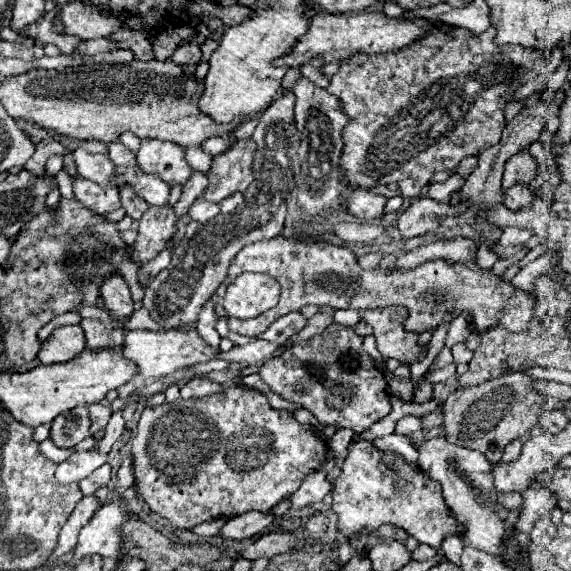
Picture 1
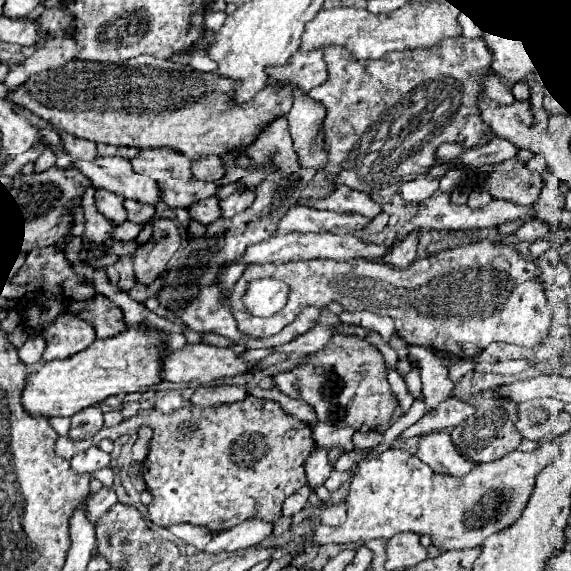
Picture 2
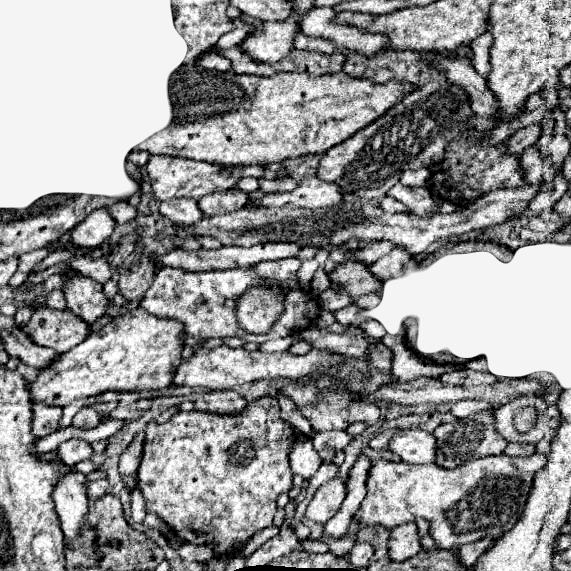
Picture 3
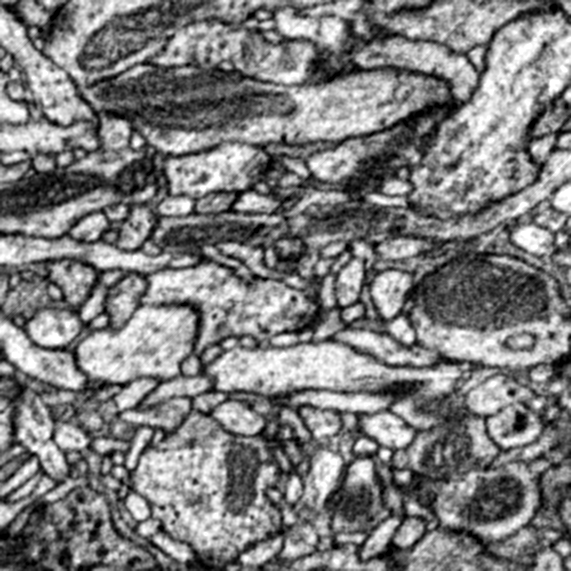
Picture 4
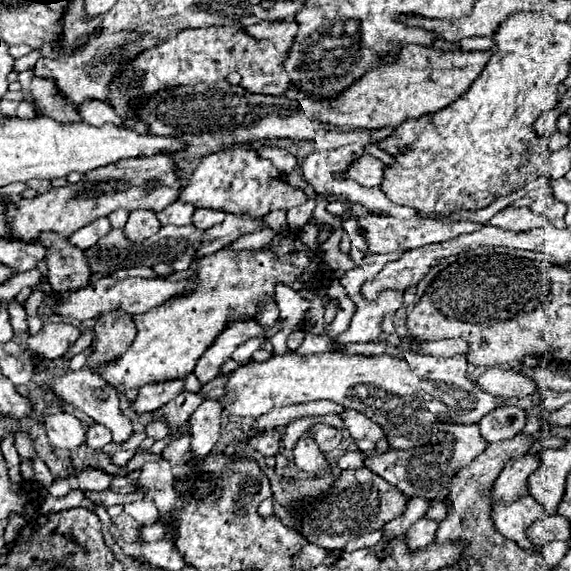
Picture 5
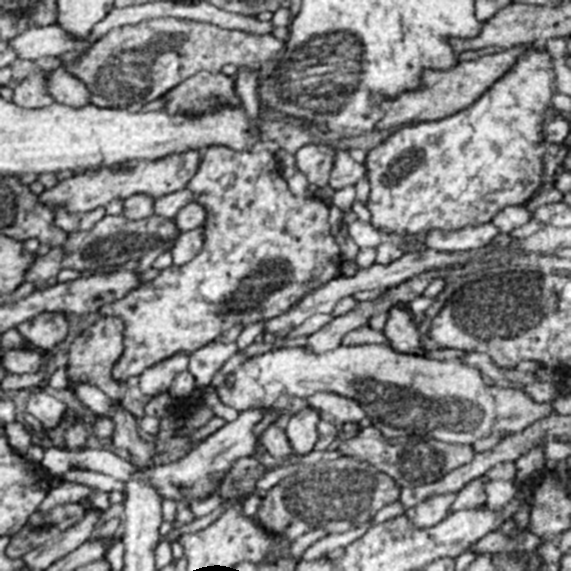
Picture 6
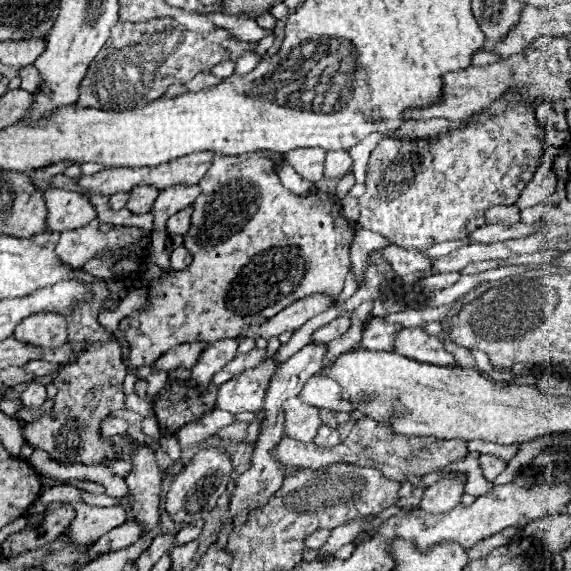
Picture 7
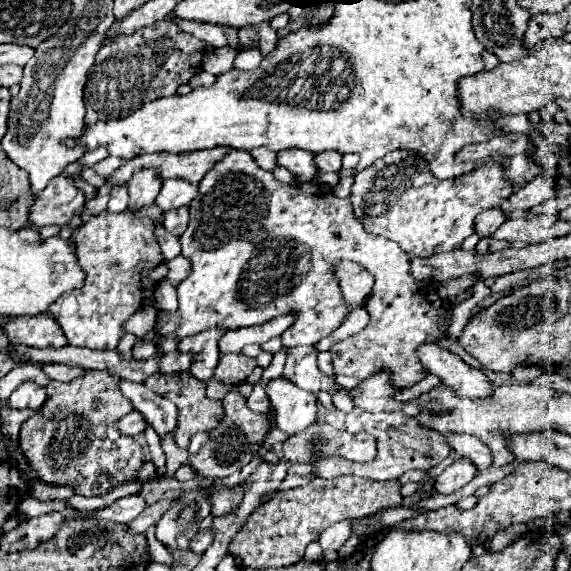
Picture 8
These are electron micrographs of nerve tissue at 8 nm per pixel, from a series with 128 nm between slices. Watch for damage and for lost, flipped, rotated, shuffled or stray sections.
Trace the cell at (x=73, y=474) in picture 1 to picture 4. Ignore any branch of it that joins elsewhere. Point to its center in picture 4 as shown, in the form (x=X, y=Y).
(x=67, y=436)

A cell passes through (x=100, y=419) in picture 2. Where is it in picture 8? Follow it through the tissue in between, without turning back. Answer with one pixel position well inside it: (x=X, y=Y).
(x=135, y=424)

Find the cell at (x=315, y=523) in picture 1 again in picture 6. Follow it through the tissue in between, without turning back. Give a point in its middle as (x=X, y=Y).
(x=301, y=432)

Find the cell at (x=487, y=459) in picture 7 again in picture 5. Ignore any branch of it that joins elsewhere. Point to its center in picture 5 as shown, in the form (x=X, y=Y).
(x=511, y=485)

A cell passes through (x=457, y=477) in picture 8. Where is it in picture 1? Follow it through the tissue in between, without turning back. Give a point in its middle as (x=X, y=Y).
(x=390, y=557)

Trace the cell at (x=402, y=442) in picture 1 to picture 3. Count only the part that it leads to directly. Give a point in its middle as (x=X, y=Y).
(x=327, y=444)

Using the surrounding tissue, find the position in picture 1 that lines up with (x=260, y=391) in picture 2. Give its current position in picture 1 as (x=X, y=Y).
(x=252, y=390)

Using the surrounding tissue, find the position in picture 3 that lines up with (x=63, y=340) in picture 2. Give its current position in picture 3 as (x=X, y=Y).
(x=55, y=339)

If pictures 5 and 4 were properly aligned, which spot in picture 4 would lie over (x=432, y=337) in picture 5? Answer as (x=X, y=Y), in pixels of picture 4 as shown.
(x=436, y=347)

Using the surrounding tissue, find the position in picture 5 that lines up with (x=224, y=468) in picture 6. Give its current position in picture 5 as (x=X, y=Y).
(x=228, y=478)

